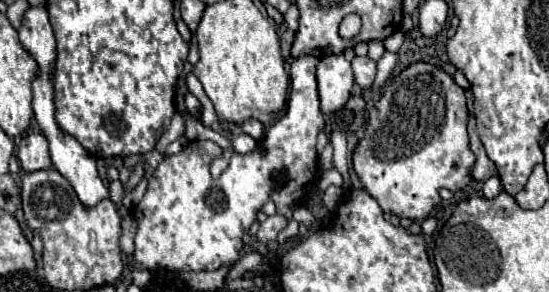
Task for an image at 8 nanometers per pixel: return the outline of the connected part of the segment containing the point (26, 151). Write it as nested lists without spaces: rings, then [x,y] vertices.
[[[28,134],[22,138],[18,146],[18,160],[24,172],[36,172],[36,170],[48,170],[52,168],[48,140],[44,134]]]

